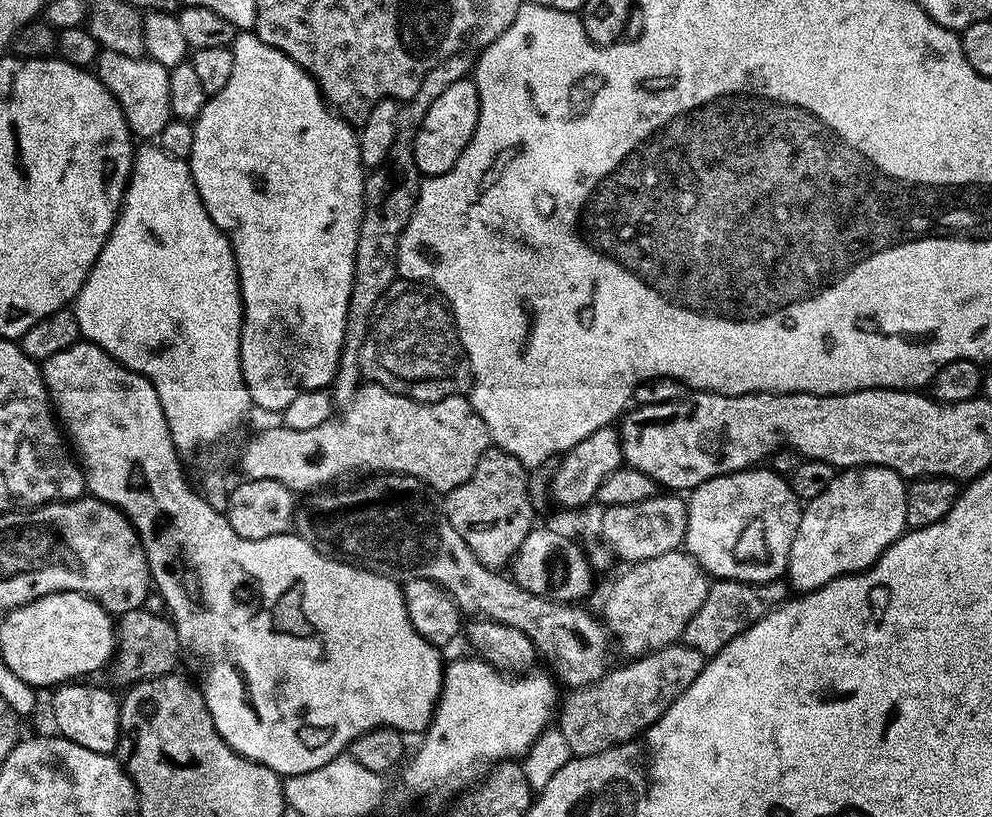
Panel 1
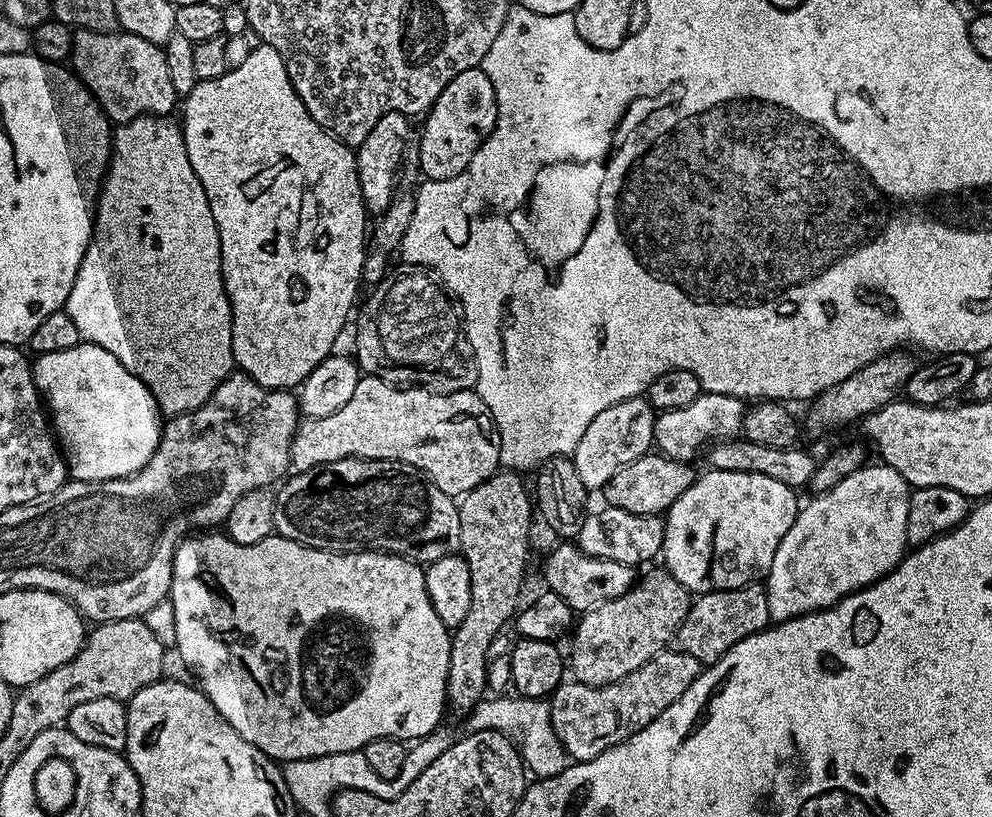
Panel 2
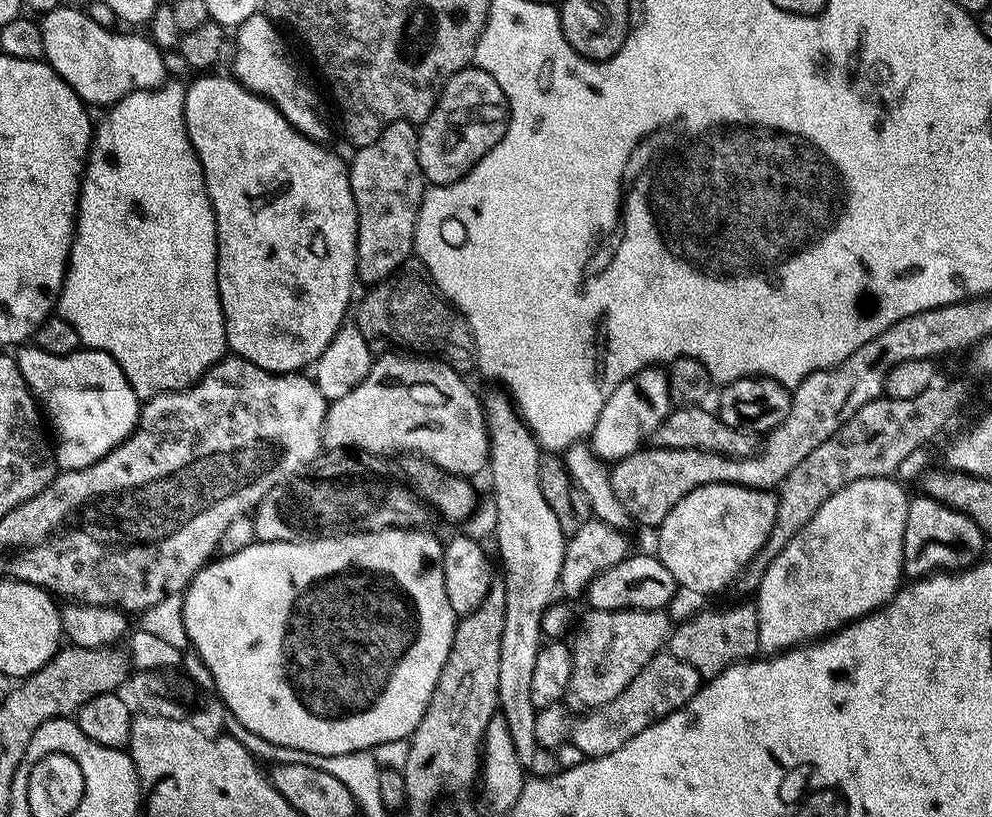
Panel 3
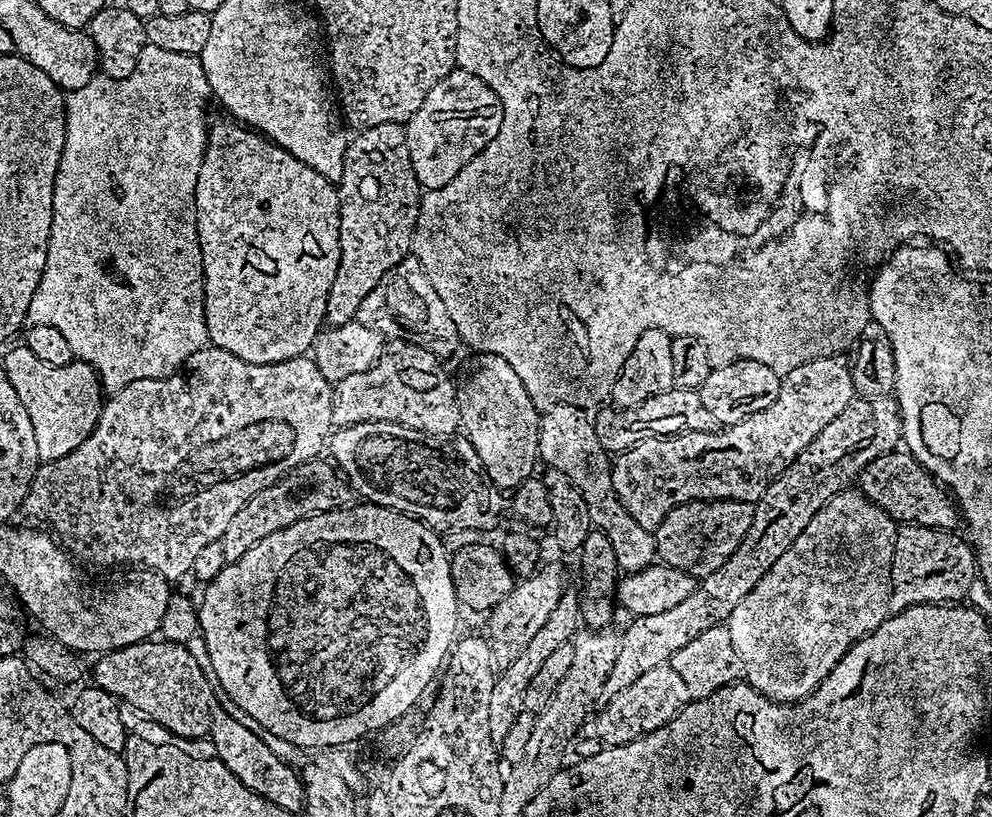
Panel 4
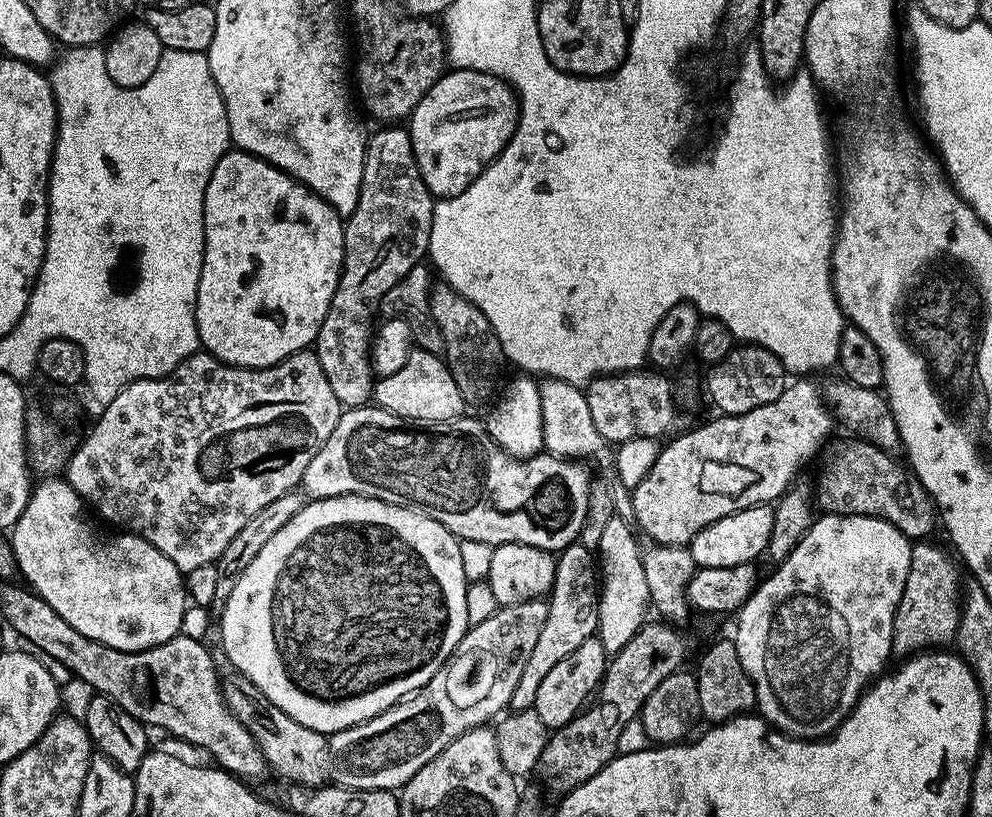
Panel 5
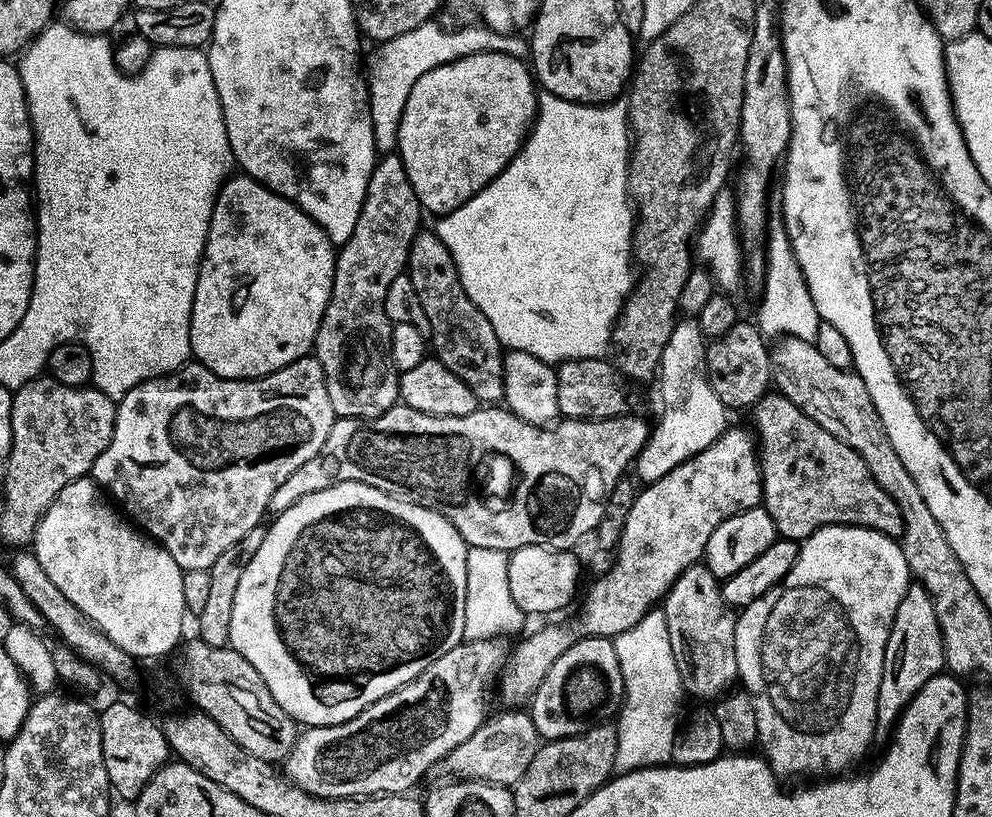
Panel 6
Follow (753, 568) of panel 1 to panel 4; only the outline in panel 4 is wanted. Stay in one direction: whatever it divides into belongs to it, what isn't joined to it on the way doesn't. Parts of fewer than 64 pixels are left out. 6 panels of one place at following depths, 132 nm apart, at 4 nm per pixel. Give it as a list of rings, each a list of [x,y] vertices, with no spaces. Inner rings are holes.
[[[741,500],[693,502],[676,508],[662,525],[663,563],[697,578],[717,572],[732,555],[741,551],[742,545],[749,539],[748,531],[756,520],[756,510],[753,505],[744,504]]]

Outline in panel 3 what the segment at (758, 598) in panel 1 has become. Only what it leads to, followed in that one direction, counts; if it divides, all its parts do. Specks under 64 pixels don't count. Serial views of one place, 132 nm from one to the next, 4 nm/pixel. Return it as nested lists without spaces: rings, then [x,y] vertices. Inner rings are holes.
[[[755,603],[728,604],[725,608],[708,608],[689,620],[677,623],[673,627],[666,650],[682,662],[690,662],[702,678],[711,678],[722,674],[730,666],[747,662],[760,652],[758,638],[758,614]]]

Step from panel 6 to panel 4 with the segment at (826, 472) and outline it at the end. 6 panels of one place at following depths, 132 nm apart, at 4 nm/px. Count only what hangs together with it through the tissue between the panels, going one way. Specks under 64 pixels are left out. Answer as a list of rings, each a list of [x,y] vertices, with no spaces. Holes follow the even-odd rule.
[[[897,450],[886,454],[882,458],[876,458],[860,475],[858,488],[868,499],[873,500],[880,508],[886,510],[893,520],[904,526],[917,524],[927,528],[946,528],[949,530],[957,527],[956,523],[962,520],[962,512],[952,493],[942,484],[911,451]]]

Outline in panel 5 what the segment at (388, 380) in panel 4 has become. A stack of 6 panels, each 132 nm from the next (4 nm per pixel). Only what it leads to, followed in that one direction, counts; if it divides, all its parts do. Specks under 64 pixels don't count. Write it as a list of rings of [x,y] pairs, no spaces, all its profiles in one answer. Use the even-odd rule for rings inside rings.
[[[423,350],[412,351],[402,370],[394,370],[394,374],[375,381],[374,404],[390,414],[401,416],[403,420],[419,422],[424,426],[447,424],[457,419],[463,413],[460,411],[466,408],[464,395],[458,390],[458,382],[454,382],[447,363],[440,356]]]

